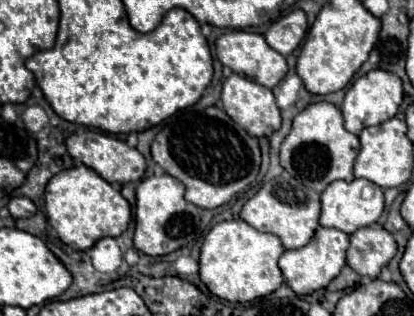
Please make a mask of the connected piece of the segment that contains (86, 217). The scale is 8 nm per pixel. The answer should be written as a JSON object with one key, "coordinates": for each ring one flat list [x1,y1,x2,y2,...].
{"coordinates":[[83,164,59,172,49,180,45,190,45,214,59,238,73,250,89,250,99,238,119,236,131,222,131,206,121,192]]}

